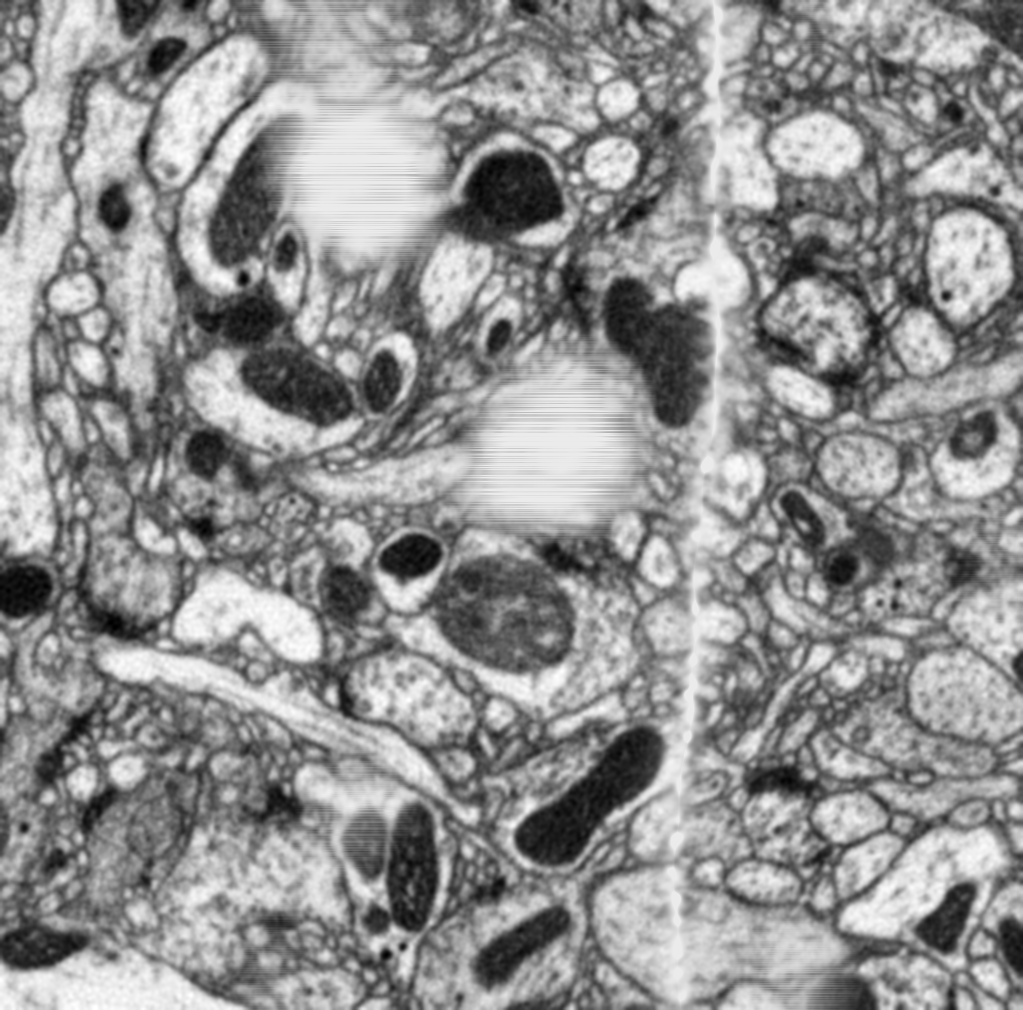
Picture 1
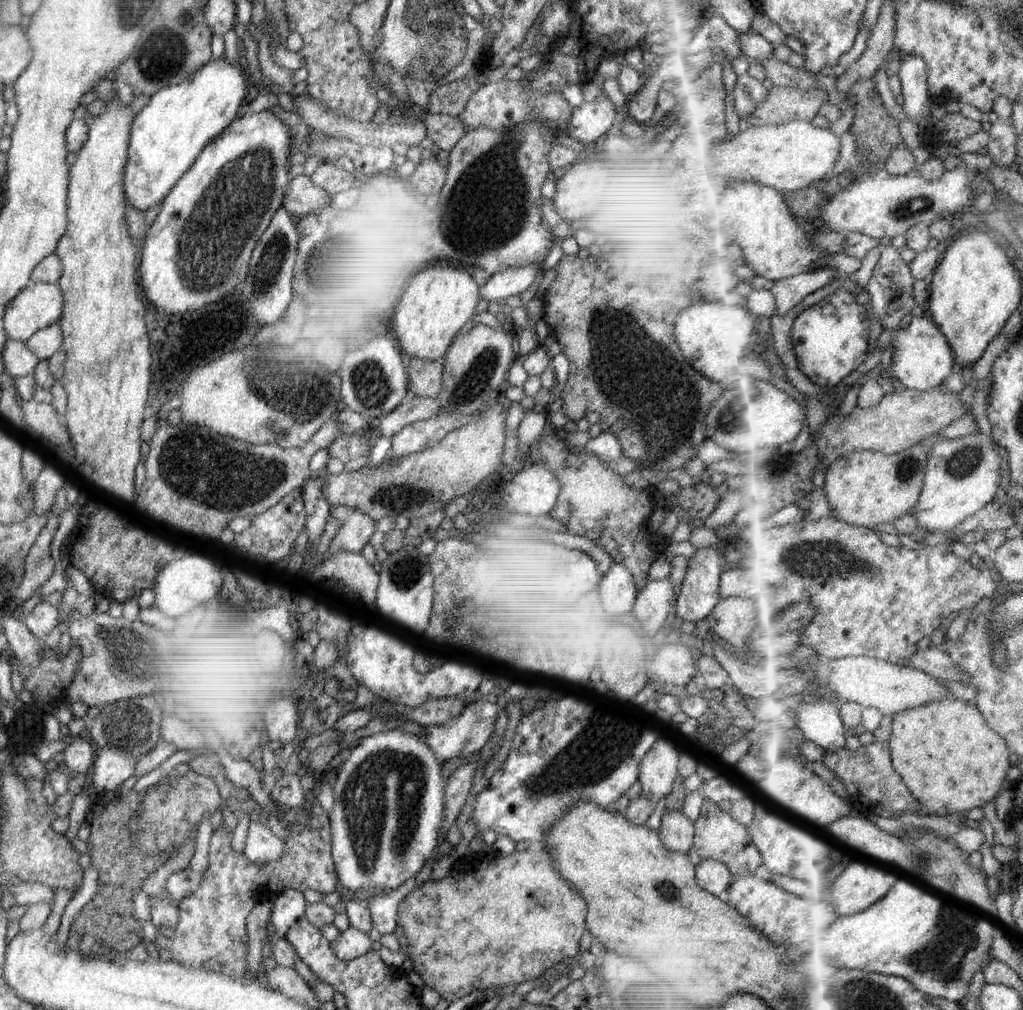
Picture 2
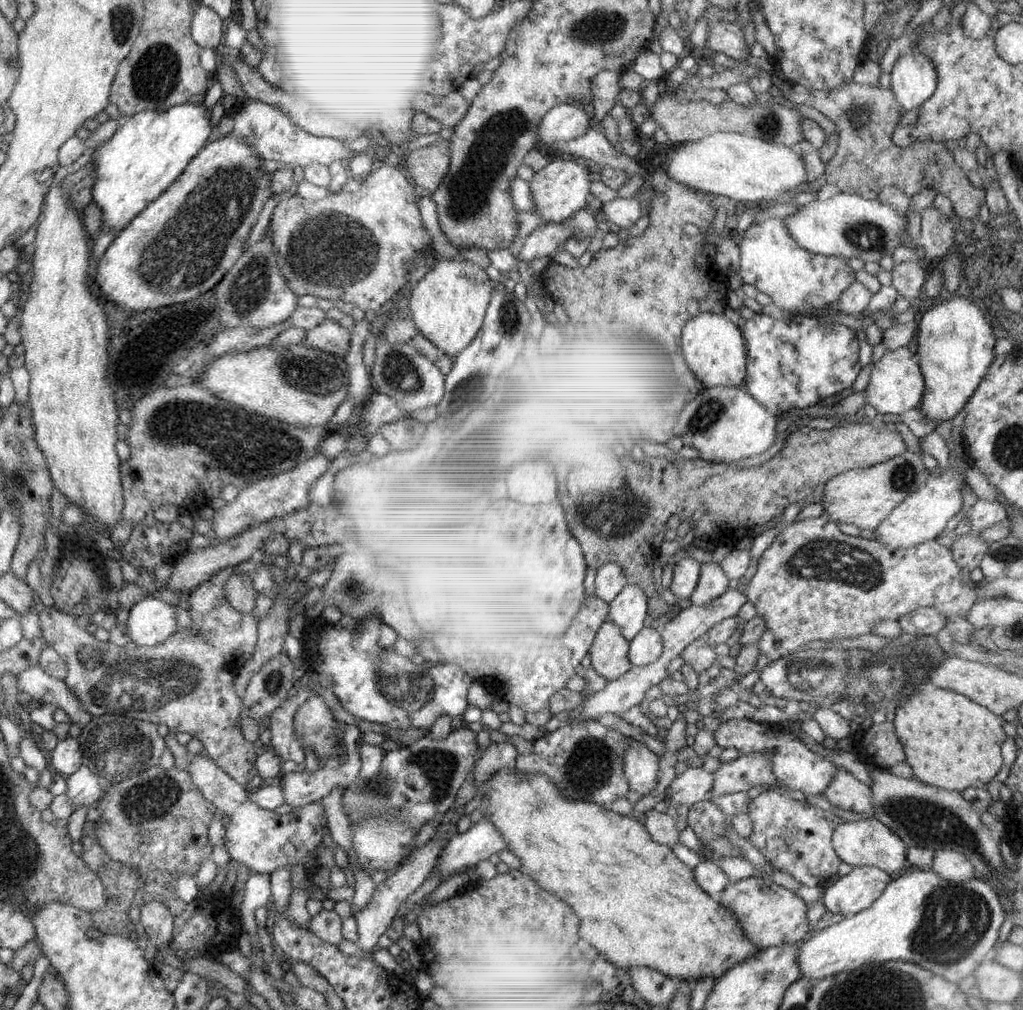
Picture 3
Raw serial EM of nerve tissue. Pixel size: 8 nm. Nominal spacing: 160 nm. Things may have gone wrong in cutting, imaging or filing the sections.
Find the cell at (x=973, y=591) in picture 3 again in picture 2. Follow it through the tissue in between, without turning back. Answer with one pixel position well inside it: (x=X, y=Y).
(x=869, y=601)

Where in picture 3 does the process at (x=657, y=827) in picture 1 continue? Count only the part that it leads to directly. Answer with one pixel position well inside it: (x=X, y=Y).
(x=641, y=764)

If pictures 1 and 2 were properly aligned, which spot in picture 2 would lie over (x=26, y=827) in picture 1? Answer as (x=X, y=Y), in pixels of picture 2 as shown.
(x=34, y=811)

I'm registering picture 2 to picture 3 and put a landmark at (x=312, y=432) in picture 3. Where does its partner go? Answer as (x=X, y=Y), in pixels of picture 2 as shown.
(x=290, y=460)

